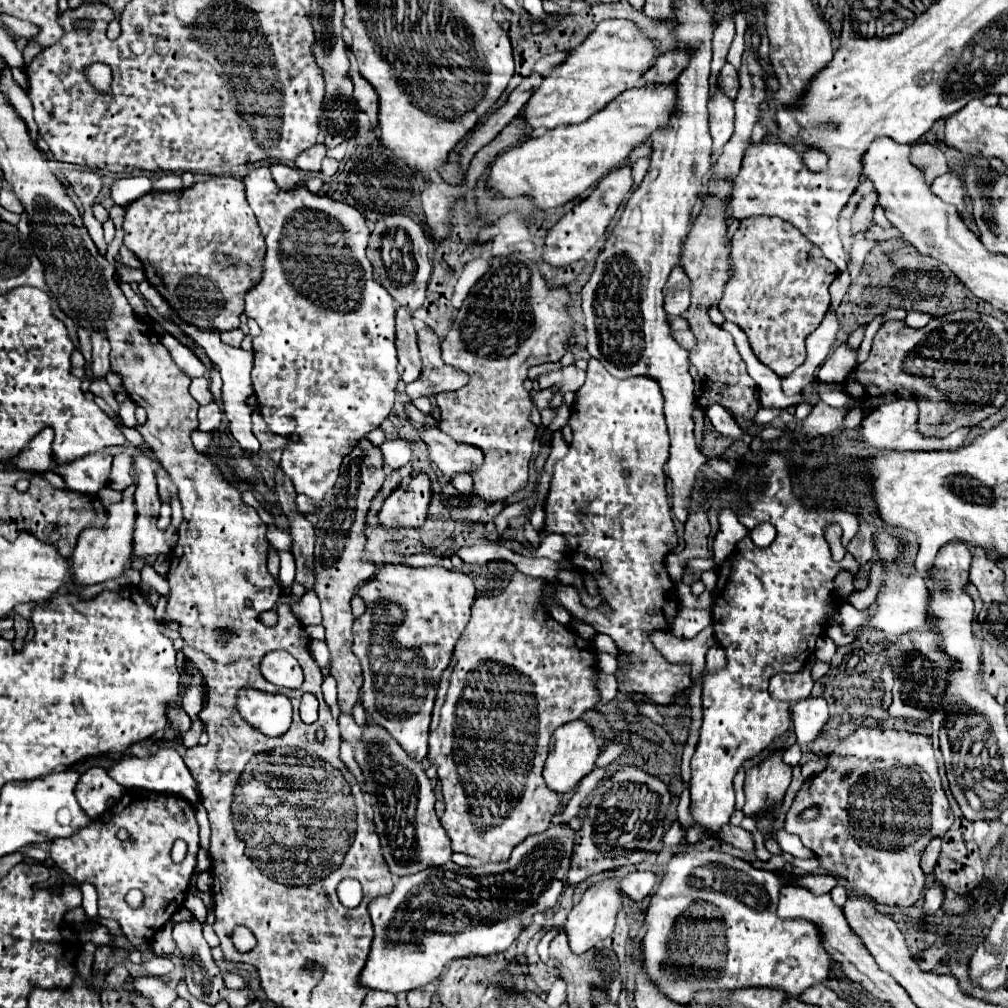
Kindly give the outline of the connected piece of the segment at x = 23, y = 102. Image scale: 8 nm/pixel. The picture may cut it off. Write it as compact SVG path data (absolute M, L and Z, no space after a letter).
M6 66L4 72L2 72L2 86L6 86L10 106L12 106L12 108L16 110L16 114L24 120L24 124L26 124L26 128L28 128L28 132L30 132L30 138L32 138L34 142L38 142L40 136L38 136L36 122L34 122L34 118L32 118L32 102L30 102L28 94L26 94L22 88L18 88L16 82L12 80L12 72L10 72L8 66Z

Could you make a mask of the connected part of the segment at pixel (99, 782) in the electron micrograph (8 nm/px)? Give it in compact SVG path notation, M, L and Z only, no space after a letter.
M88 768L80 776L76 790L74 790L74 796L80 804L80 808L92 820L106 812L110 798L120 798L120 794L124 794L124 788L118 786L106 774L104 768Z

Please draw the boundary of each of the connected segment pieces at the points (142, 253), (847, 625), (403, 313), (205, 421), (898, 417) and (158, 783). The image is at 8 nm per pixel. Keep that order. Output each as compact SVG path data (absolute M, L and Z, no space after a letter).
M210 178L192 188L150 192L134 200L124 214L124 244L138 256L146 280L182 322L212 332L240 328L244 294L260 282L266 256L242 180Z
M847 601L840 602L838 610L841 616L841 628L845 634L855 628L863 626L870 617L868 610L859 611Z
M402 306L396 310L396 350L398 350L398 362L404 370L402 382L410 384L420 376L422 360L418 354L416 328L412 324L412 312L402 308Z
M210 402L206 406L198 408L198 430L212 432L222 422L222 410L216 402Z
M898 398L894 402L878 406L860 426L860 436L864 442L874 446L876 450L906 450L906 452L926 452L926 450L952 450L960 448L968 438L970 428L962 428L952 432L948 438L926 438L918 432L918 404L914 400Z
M160 748L154 754L146 756L146 758L138 758L138 756L124 756L118 762L114 762L108 768L108 774L120 782L126 789L144 788L150 792L158 792L162 794L176 794L186 800L190 800L192 804L198 802L198 788L196 782L190 774L190 770L186 770L184 760L178 756L176 750L172 748Z

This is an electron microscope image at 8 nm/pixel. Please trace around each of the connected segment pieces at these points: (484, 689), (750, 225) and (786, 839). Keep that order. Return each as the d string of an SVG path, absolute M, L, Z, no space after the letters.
M522 572L512 574L512 578L506 582L506 588L498 594L490 594L490 596L478 596L474 606L472 606L472 618L466 626L466 630L462 632L454 656L452 656L452 676L450 676L450 686L446 692L446 700L440 708L434 708L432 714L432 724L430 724L430 748L428 748L428 762L432 762L438 768L438 778L442 784L442 794L444 794L444 804L446 804L446 812L442 816L442 826L452 842L452 852L462 852L468 854L472 858L478 858L484 864L490 862L506 862L512 854L512 850L524 842L528 836L540 834L544 832L556 810L558 810L558 796L552 790L546 790L544 778L542 778L542 766L546 762L546 754L548 754L548 740L550 734L562 726L564 722L572 722L576 718L580 718L586 710L594 708L598 704L598 690L596 690L596 654L594 650L588 646L588 642L584 638L580 638L576 632L572 632L568 626L558 624L556 620L552 620L544 610L542 610L542 586L544 580L536 580L530 576L524 576Z
M750 216L746 220L744 230L750 234L746 244L740 246L740 236L738 236L740 228L732 238L730 262L734 270L724 286L724 294L718 308L724 320L738 324L746 332L756 358L762 364L766 364L770 370L774 370L780 378L784 378L792 374L798 366L802 366L806 360L804 340L818 328L818 324L822 322L828 310L828 302L830 302L828 286L838 276L838 268L820 252L816 244L812 244L790 222L784 222L780 218L770 218L770 216Z
M778 830L776 832L776 840L778 840L778 846L784 852L792 854L794 858L814 858L814 854L806 846L802 846L800 838L792 836L792 834L786 834L786 830Z

